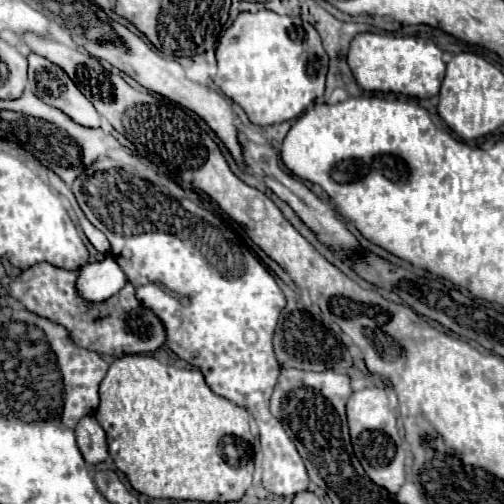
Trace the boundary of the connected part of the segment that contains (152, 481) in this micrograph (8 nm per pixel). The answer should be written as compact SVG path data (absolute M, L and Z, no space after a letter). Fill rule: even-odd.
M125 355L121 359L115 359L105 375L105 379L101 381L101 405L95 413L99 425L105 429L107 433L107 445L109 445L109 455L113 457L115 465L119 471L125 473L127 481L131 483L131 487L147 497L157 497L157 499L177 499L177 501L205 501L205 503L221 503L221 501L237 501L245 495L247 487L251 485L251 477L253 477L253 435L251 435L251 427L249 427L249 413L231 403L225 397L215 395L203 375L197 369L175 369L171 365L163 365L159 363L155 357L151 355ZM225 437L227 441L231 441L231 455L229 451L225 451Z

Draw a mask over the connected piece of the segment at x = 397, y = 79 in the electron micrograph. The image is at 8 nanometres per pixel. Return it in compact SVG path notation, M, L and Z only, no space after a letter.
M359 33L353 37L347 63L357 81L365 91L403 93L415 99L427 99L439 93L445 77L445 63L441 49L431 39L421 37L399 37L387 33Z

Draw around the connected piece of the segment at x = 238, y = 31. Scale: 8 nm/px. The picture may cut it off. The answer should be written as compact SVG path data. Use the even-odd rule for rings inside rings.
M261 9L257 13L239 13L235 23L223 33L217 45L219 71L213 81L233 103L243 107L251 123L275 125L299 117L315 99L323 97L327 63L329 57L315 27L303 27L303 21L299 17L283 17L273 11Z

